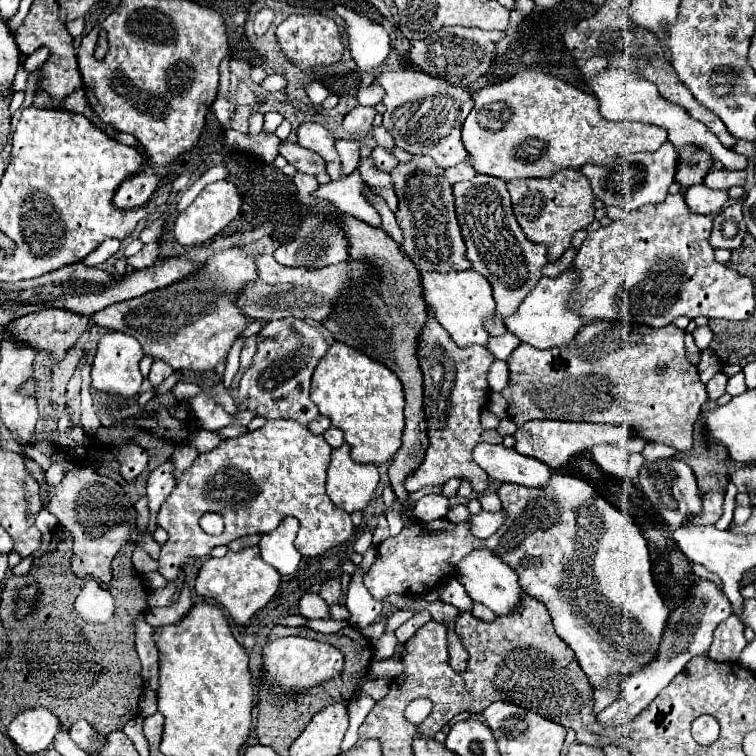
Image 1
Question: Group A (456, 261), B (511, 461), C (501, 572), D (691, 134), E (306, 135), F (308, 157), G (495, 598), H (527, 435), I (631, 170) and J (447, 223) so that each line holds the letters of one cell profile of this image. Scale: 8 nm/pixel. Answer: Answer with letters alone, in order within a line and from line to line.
A J
B
C G
D
E
F
H
I

